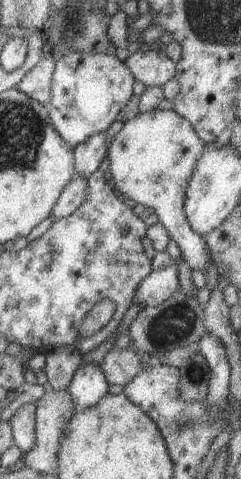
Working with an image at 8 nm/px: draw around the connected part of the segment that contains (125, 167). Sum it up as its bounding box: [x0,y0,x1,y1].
[109,109,210,274]

